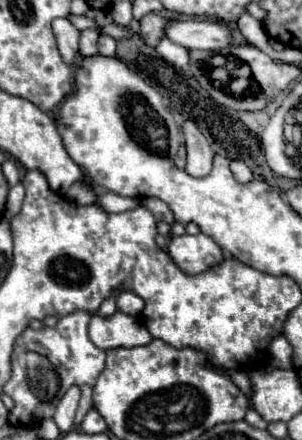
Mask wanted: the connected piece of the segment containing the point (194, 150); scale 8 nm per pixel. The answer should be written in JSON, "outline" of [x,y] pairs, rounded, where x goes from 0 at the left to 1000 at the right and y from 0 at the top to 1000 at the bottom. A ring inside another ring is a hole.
{"outline":[[[613,270],[599,289],[613,307],[613,334],[619,334],[619,380],[613,389],[639,402],[679,402],[692,398],[705,380],[705,339],[692,320],[679,316],[672,298],[652,289],[639,270]]]}

